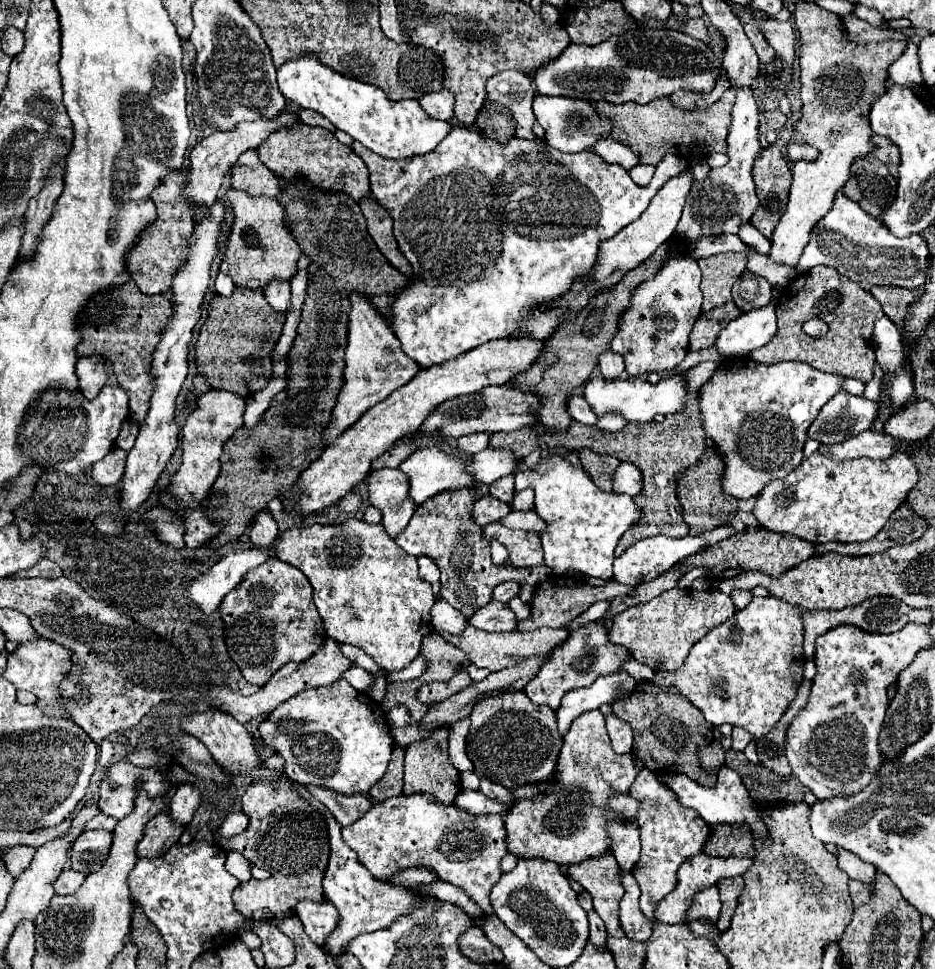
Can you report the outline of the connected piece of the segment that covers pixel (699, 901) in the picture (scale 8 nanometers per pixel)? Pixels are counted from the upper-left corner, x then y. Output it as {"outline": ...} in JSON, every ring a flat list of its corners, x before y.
{"outline":[[708,887,696,893,692,907,688,909,686,921,694,919,708,919,712,923,718,921,720,915,720,899,718,899,718,887]]}

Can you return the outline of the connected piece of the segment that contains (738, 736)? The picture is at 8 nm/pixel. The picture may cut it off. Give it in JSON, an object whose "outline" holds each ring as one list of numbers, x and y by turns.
{"outline":[[734,727,732,731,732,749,734,751,744,751,744,747,752,741,752,735,746,731,746,729,740,729,740,727]]}

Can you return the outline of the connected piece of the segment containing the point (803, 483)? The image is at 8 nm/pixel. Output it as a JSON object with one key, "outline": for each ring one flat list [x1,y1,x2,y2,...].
{"outline":[[820,453,804,459,788,477,774,479,760,493,752,513,760,521,762,527,778,533,790,533,810,543,828,543,828,541,868,541,872,539,888,521,892,511,900,507,908,495,908,491,916,485,918,471,908,455,892,455,886,461,874,459,848,459,848,461,832,461]]}

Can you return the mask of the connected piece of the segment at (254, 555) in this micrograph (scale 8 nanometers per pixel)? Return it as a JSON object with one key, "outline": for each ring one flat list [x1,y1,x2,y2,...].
{"outline":[[246,549,238,553,230,553,222,557,206,575,200,575,190,587,190,599,204,611,214,611,224,595,234,589,234,585,254,567,266,563,266,559,274,557,274,551,258,551,258,549]]}

